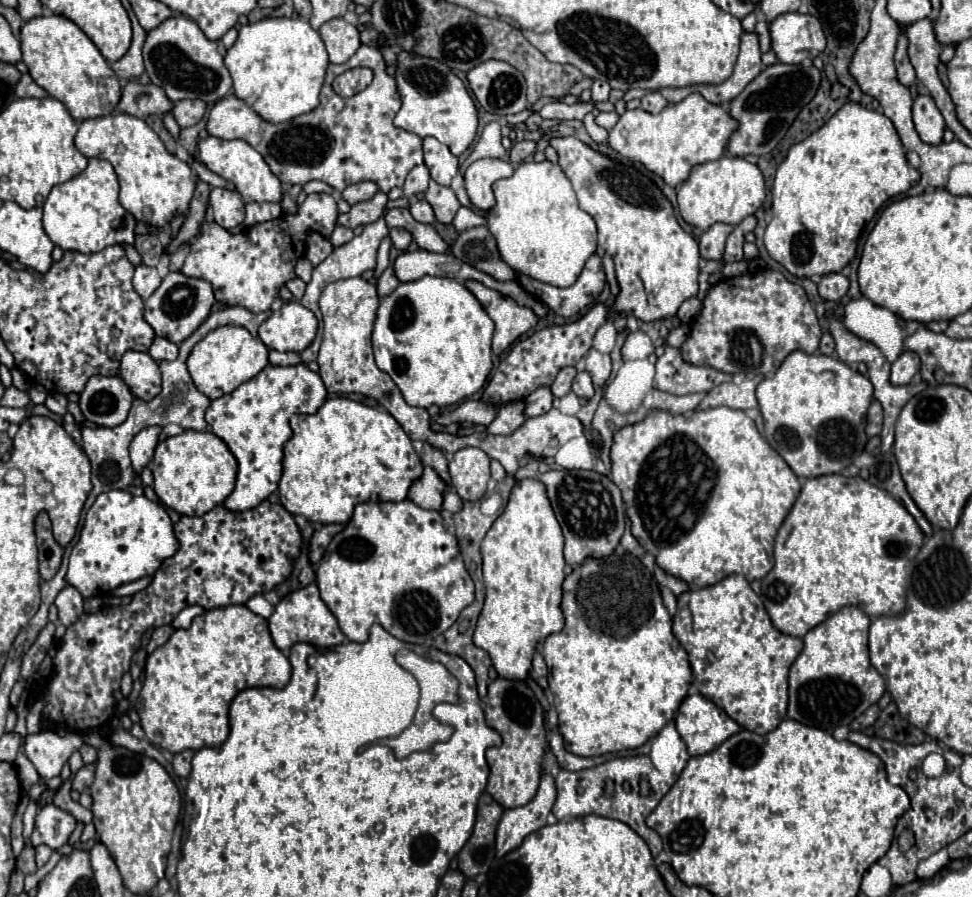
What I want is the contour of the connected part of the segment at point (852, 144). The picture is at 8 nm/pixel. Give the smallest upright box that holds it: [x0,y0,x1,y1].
[765,102,919,278]

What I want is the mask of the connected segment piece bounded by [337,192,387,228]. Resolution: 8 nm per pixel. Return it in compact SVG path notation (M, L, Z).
M377 192L371 200L365 200L365 202L359 202L355 206L351 206L349 214L339 214L337 224L343 224L347 228L371 224L371 222L375 222L375 220L379 220L383 216L385 204L387 204L387 194Z

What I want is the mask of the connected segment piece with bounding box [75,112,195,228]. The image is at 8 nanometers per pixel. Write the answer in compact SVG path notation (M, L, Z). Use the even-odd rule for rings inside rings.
M107 114L87 118L75 136L77 150L87 158L103 158L113 164L119 178L119 202L137 220L163 228L175 214L185 214L195 190L191 166L169 154L159 136L139 118L129 114Z

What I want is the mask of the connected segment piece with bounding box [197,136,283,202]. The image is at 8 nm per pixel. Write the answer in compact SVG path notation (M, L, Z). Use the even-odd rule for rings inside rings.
M207 136L207 138L197 142L197 148L199 148L197 160L203 162L211 172L233 182L239 188L239 194L245 202L279 202L281 200L283 192L281 192L279 178L275 174L271 174L263 156L257 150L253 150L247 142L243 142L243 140L221 140L215 136Z

